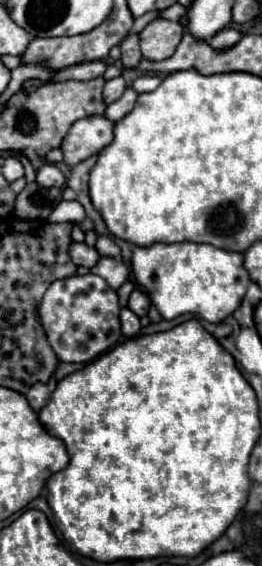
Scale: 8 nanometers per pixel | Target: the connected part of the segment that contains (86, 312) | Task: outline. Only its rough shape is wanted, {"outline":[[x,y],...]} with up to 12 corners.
{"outline":[[94,273],[54,281],[38,315],[66,363],[120,339],[118,295]]}

